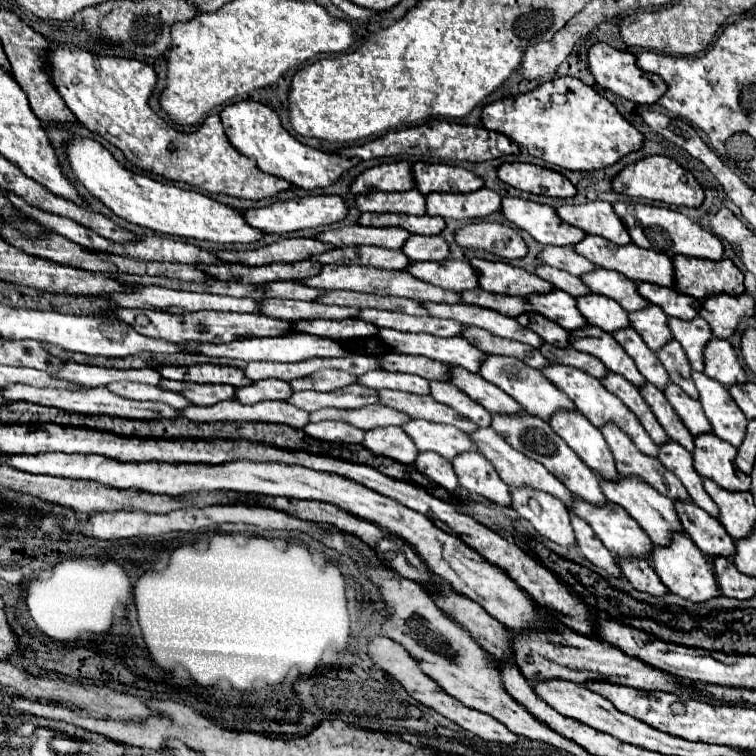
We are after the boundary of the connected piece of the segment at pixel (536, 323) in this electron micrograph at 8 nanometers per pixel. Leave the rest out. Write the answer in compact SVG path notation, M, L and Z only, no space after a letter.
M537 312L521 314L521 316L517 316L517 322L521 326L531 328L535 334L539 334L545 342L549 342L553 346L561 346L561 348L567 348L569 346L569 332L565 328L557 326L555 322L547 320L545 316L537 314Z

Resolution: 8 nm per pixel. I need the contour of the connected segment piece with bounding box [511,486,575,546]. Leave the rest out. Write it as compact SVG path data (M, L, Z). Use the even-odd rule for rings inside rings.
M517 486L511 488L511 508L549 540L561 546L575 544L573 528L569 524L569 510L565 510L563 502L553 494L531 486Z

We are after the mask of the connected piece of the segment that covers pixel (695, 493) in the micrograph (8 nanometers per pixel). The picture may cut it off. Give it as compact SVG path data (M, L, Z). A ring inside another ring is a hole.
M667 440L665 444L659 444L659 460L667 470L671 470L683 482L693 504L697 504L707 514L717 518L717 506L713 506L713 500L709 498L709 494L705 494L705 488L701 486L701 476L693 470L691 452L681 444Z

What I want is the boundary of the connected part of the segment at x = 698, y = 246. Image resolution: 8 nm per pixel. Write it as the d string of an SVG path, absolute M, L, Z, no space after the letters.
M615 202L613 204L615 214L623 220L633 244L655 250L655 252L665 252L667 256L695 256L695 258L707 258L707 260L721 260L723 256L723 244L717 236L711 232L703 230L697 222L689 220L685 214L669 210L669 208L657 208L657 206L647 206L647 204L633 204L633 202Z

